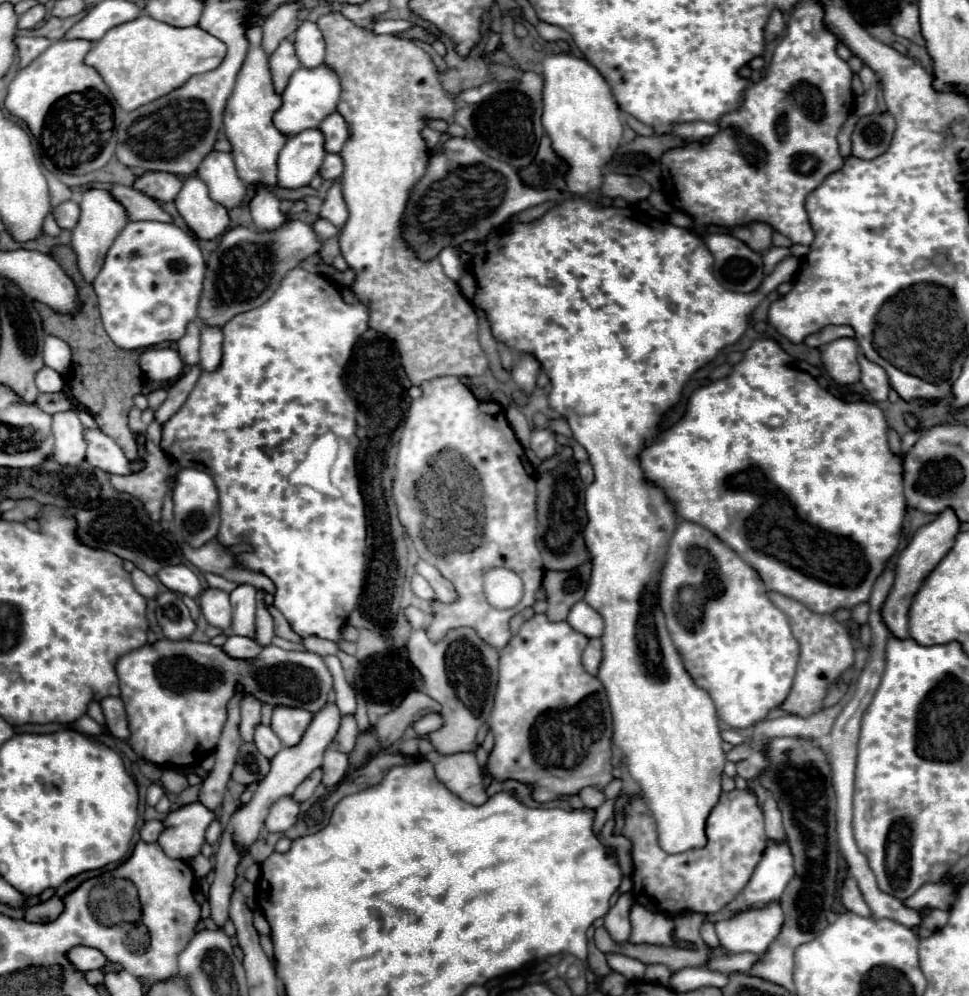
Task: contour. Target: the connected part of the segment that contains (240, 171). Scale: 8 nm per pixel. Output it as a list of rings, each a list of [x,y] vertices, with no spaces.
[[[253,27],[249,31],[249,55],[237,75],[237,83],[233,95],[225,107],[225,135],[231,143],[231,153],[235,159],[237,175],[247,185],[265,185],[277,187],[277,155],[287,143],[287,135],[283,135],[273,125],[273,115],[281,107],[281,97],[273,91],[269,61],[265,51],[261,51],[261,27]]]

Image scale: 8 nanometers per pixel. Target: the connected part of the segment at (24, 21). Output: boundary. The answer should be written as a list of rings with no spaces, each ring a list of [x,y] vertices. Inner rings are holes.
[[[35,5],[35,7],[31,7],[27,13],[23,13],[21,17],[19,17],[19,29],[33,29],[33,27],[37,27],[41,21],[45,21],[45,17],[47,17],[47,11],[45,11],[45,7],[43,5]]]

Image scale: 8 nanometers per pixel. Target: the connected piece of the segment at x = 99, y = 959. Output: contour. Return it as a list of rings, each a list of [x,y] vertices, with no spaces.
[[[73,947],[69,951],[69,959],[73,965],[77,965],[81,971],[91,971],[91,969],[103,969],[107,963],[107,957],[93,947]]]

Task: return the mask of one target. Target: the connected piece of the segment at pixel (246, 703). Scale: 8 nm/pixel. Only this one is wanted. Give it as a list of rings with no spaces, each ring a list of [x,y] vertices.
[[[245,697],[241,701],[239,709],[241,709],[239,733],[245,743],[253,743],[255,727],[261,723],[261,703],[257,703],[257,699],[253,699],[253,697]]]

